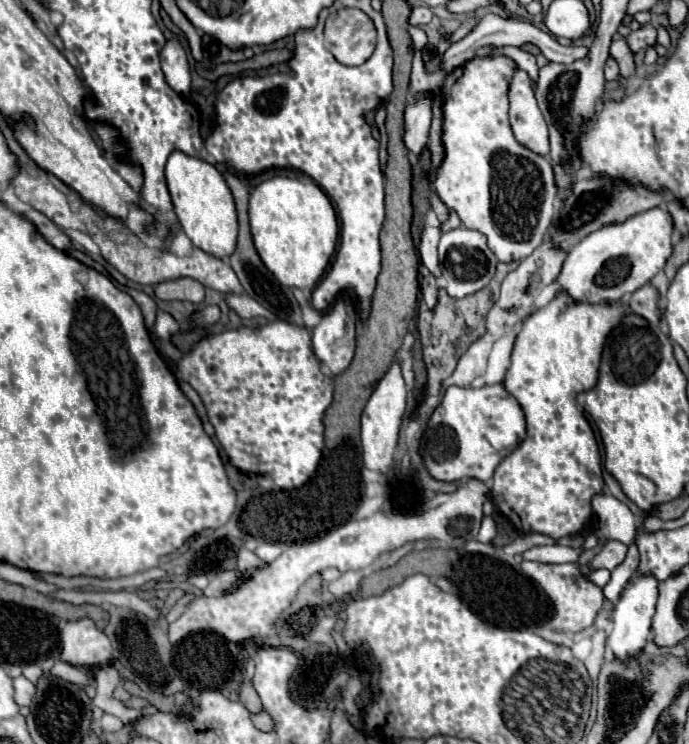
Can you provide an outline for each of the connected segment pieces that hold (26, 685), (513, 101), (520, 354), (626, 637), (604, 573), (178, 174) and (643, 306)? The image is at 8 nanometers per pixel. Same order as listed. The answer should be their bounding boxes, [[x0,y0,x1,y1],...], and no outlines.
[[13,676,35,706],[509,70,549,156],[491,294,627,540],[607,572,659,662],[583,568,611,588],[165,152,237,258],[631,282,659,320]]

